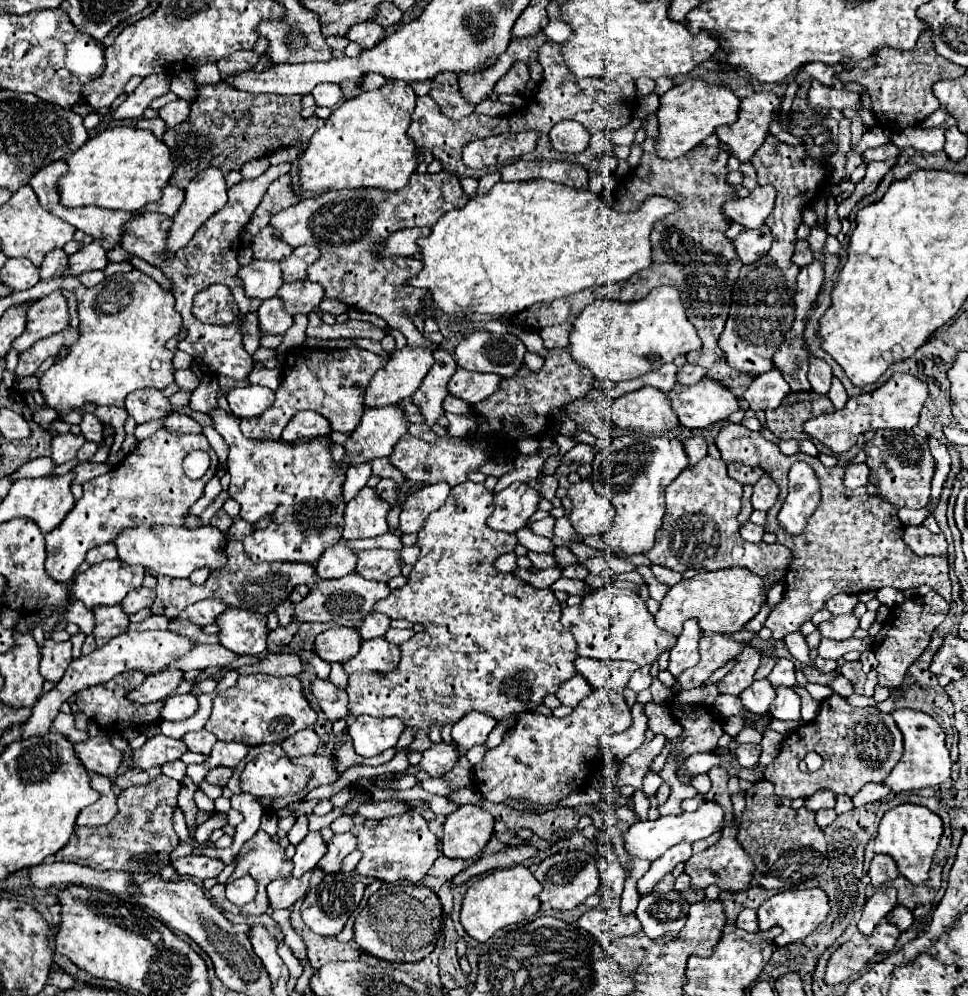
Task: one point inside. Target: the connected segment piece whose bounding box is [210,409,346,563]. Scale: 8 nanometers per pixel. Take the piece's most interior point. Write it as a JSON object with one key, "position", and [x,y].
{"position":[298,483]}

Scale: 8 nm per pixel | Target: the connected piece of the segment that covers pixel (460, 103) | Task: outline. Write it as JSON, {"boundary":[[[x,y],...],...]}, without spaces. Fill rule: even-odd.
{"boundary":[[[440,73],[434,79],[430,97],[440,107],[440,113],[448,119],[464,119],[474,111],[474,107],[460,95],[458,77],[454,73]]]}

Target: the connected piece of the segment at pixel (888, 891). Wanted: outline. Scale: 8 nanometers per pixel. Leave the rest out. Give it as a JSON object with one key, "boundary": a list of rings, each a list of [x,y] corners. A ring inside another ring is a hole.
{"boundary":[[[882,887],[878,889],[864,905],[862,917],[858,921],[858,931],[862,935],[870,935],[874,927],[896,907],[896,889],[894,887]]]}

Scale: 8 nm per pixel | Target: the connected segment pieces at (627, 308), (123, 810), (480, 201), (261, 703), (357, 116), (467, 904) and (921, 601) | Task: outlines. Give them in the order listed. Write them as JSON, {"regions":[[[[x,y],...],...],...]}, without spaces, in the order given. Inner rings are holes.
{"regions":[[[[656,287],[640,301],[596,301],[588,305],[572,325],[570,355],[596,377],[620,383],[636,379],[678,355],[700,349],[696,327],[686,319],[680,295],[674,287]]],[[[154,779],[146,785],[140,787],[128,787],[118,795],[118,815],[116,819],[112,819],[112,823],[104,825],[104,827],[76,827],[76,831],[72,833],[72,839],[56,853],[56,861],[64,861],[64,863],[80,863],[80,865],[88,865],[92,869],[120,869],[120,871],[128,871],[132,875],[146,875],[146,877],[154,877],[160,875],[160,871],[172,863],[170,853],[178,847],[180,839],[176,835],[176,831],[172,829],[172,813],[178,807],[178,797],[180,793],[180,783],[174,779]]],[[[546,179],[522,183],[500,181],[486,195],[474,195],[462,209],[444,213],[432,227],[430,237],[416,241],[420,245],[422,271],[408,285],[426,289],[434,305],[448,315],[514,315],[534,303],[554,301],[586,287],[618,283],[646,269],[650,263],[652,225],[672,211],[678,211],[678,205],[658,195],[648,197],[634,213],[616,213],[590,191],[576,191]]],[[[240,675],[236,685],[216,693],[212,703],[212,715],[204,729],[214,733],[220,741],[240,741],[248,747],[262,743],[282,743],[296,731],[314,727],[316,723],[316,713],[302,695],[298,677]]],[[[388,83],[376,91],[360,93],[354,99],[348,99],[340,107],[332,111],[332,115],[326,119],[326,123],[316,129],[316,133],[310,137],[308,149],[300,157],[300,189],[310,193],[326,193],[332,189],[362,189],[362,187],[376,187],[386,191],[398,191],[414,173],[418,161],[414,155],[414,141],[406,135],[406,129],[410,127],[410,115],[414,111],[416,95],[408,83]]],[[[514,865],[508,869],[498,869],[490,875],[484,875],[482,879],[478,879],[468,887],[460,909],[460,923],[472,939],[488,941],[492,933],[496,933],[498,929],[532,919],[540,911],[540,901],[538,901],[540,891],[542,885],[528,871],[528,867]]],[[[930,591],[928,595],[918,595],[918,597],[906,599],[902,605],[896,605],[890,609],[888,621],[882,625],[880,633],[872,639],[872,651],[878,659],[876,671],[878,671],[880,685],[884,685],[888,689],[896,689],[904,681],[908,667],[928,647],[932,631],[944,621],[948,609],[950,609],[950,603],[934,591]]]]}

